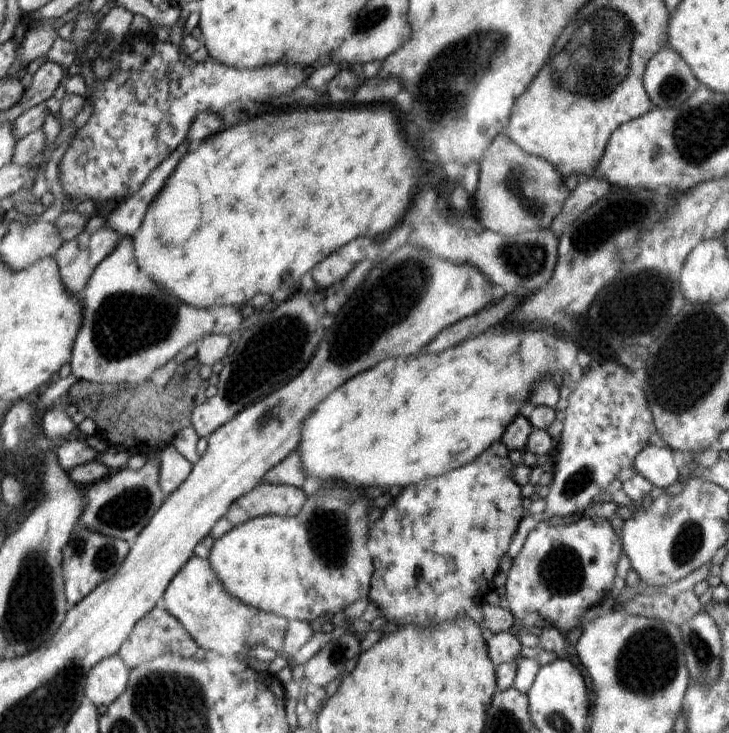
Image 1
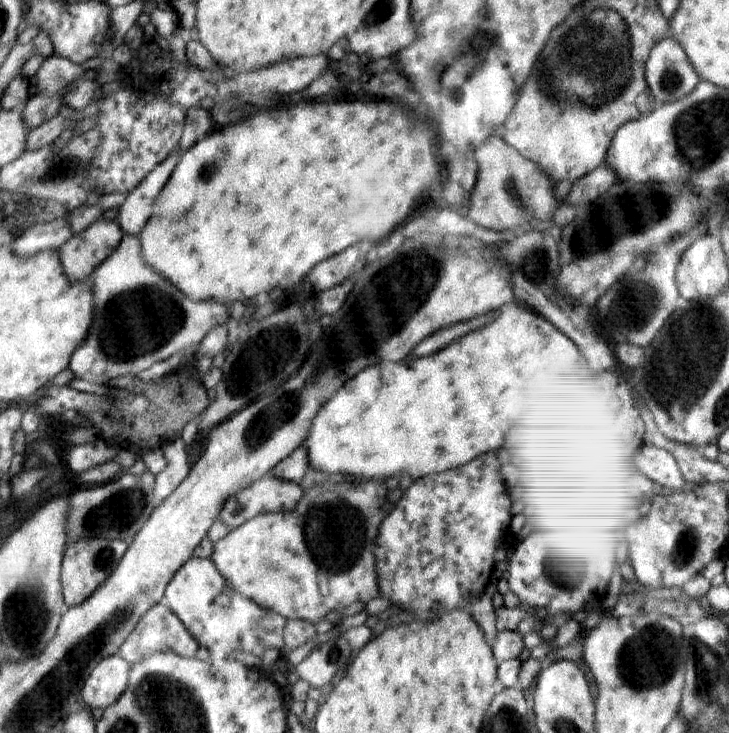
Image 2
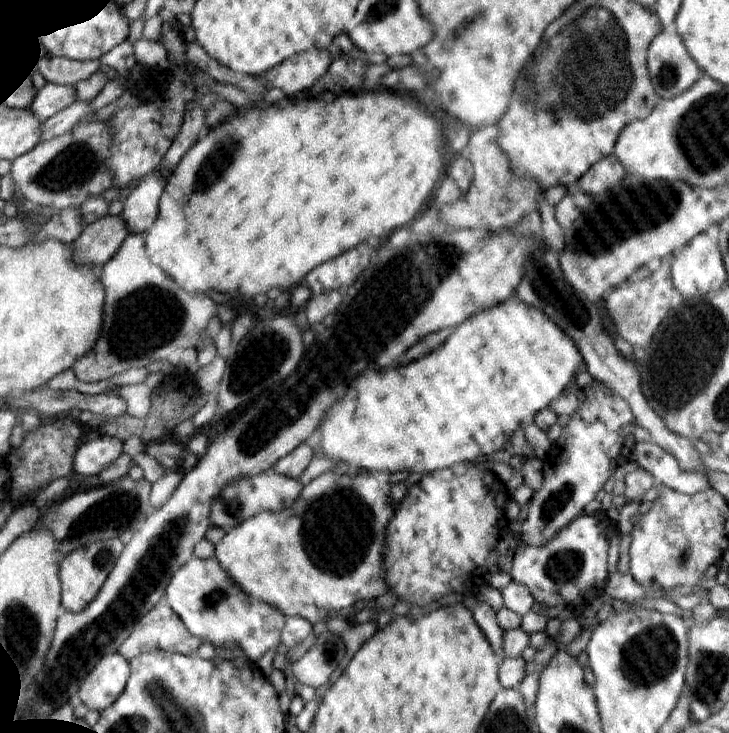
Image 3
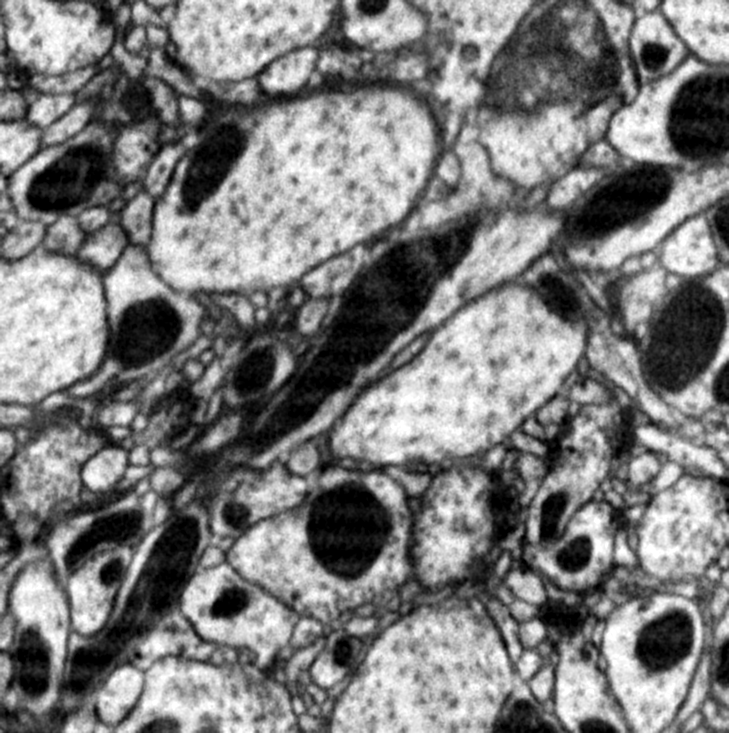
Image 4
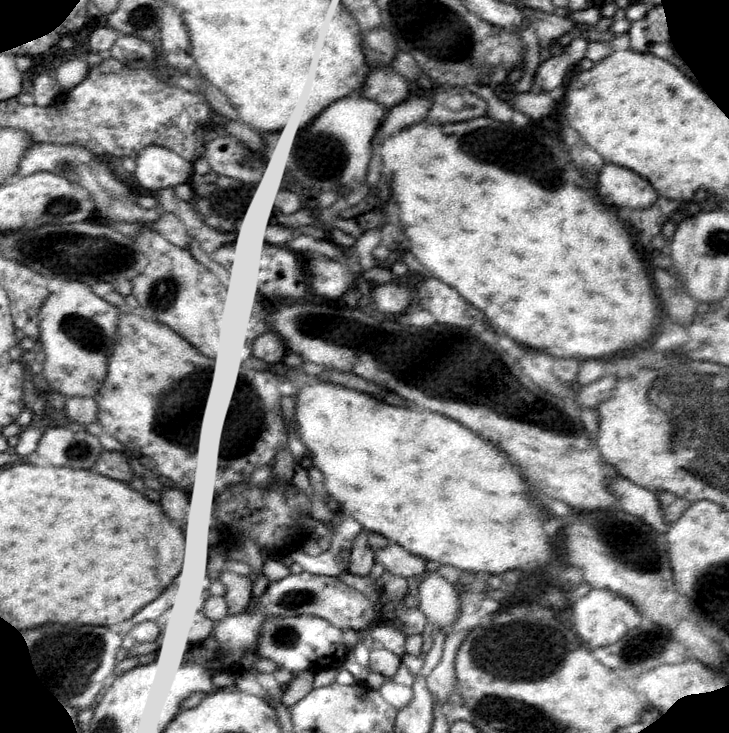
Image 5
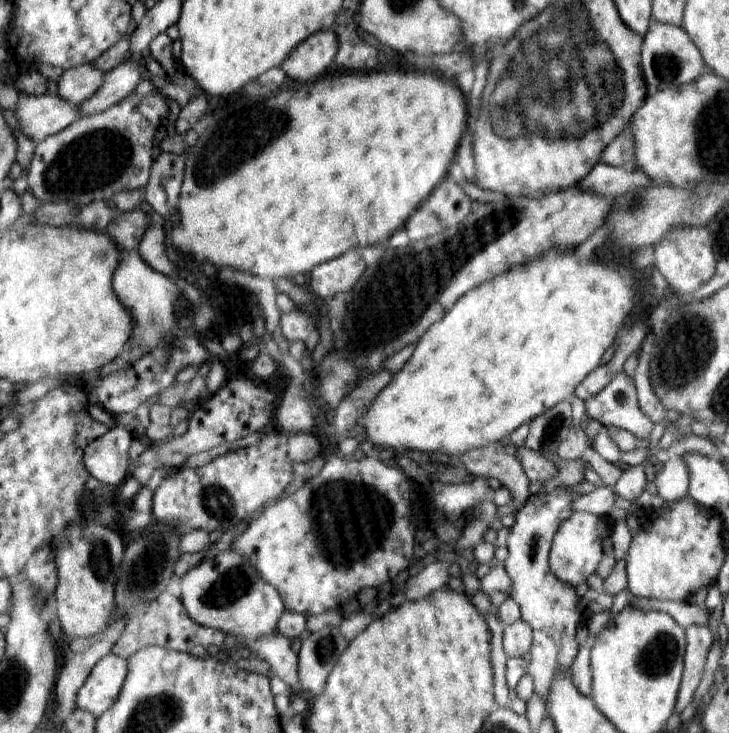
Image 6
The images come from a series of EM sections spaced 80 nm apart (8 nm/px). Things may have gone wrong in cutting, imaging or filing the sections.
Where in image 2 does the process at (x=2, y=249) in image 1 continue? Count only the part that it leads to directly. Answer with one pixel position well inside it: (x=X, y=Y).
(x=42, y=237)

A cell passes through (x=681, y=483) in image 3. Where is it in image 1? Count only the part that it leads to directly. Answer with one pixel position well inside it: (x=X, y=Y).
(x=658, y=465)

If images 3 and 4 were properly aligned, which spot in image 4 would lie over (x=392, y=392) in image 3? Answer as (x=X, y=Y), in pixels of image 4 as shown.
(x=393, y=391)

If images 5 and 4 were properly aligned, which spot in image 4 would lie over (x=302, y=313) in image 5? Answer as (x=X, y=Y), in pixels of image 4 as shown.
(x=284, y=412)

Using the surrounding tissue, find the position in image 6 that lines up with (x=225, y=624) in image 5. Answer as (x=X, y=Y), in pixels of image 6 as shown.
(x=529, y=613)

